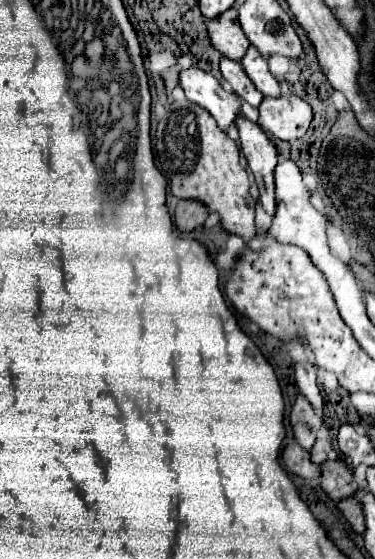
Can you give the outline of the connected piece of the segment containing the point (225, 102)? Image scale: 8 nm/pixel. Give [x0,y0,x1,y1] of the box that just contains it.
[181,66,241,132]

